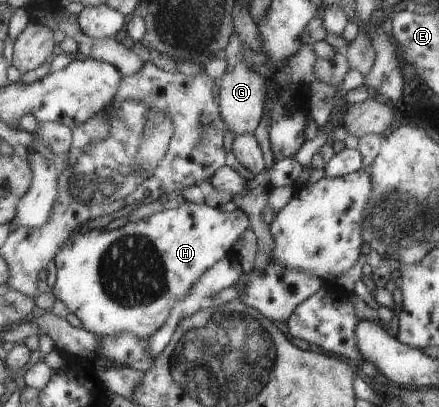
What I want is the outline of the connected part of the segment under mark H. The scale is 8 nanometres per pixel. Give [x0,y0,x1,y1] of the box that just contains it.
[52,201,251,339]

